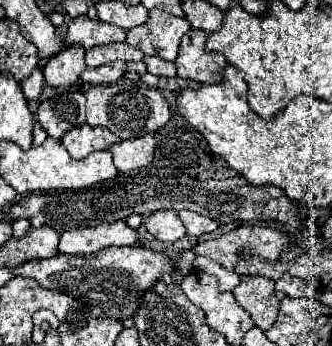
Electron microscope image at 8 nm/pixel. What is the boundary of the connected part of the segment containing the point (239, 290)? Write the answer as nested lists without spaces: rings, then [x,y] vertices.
[[[241,276],[241,284],[233,290],[237,304],[249,312],[253,324],[261,330],[269,330],[279,312],[279,300],[275,296],[275,282],[261,276]]]

